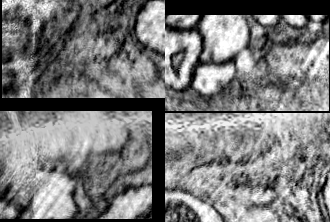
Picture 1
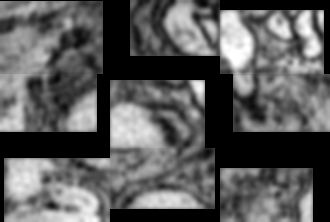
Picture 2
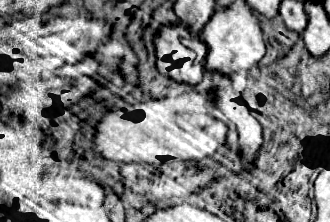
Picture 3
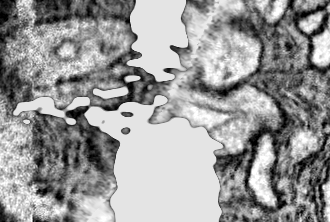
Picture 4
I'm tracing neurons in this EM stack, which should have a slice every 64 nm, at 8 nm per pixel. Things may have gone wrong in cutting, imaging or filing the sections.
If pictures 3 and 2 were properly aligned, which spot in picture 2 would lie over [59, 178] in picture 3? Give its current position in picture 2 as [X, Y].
[64, 186]

